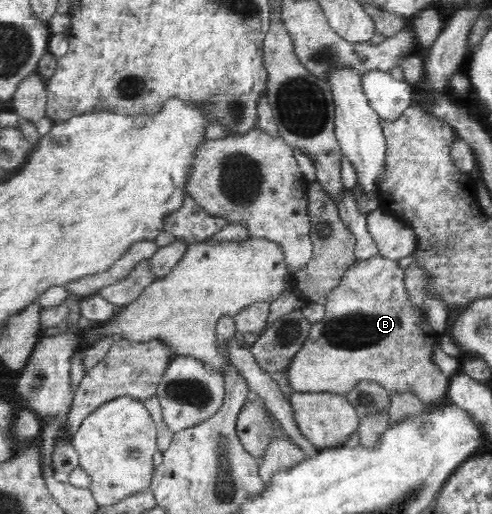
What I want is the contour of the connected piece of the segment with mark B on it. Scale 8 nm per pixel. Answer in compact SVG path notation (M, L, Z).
M375 255L365 260L356 260L353 265L349 266L349 269L343 274L339 285L333 288L326 297L326 302L324 303L324 318L312 324L309 330L309 337L305 339L303 347L297 351L295 359L291 360L289 367L287 367L287 370L289 370L287 371L287 376L289 376L289 384L291 384L290 388L293 392L329 392L345 395L347 392L351 391L359 381L373 381L374 383L379 383L383 388L389 391L389 393L411 390L411 392L417 394L419 400L428 407L448 402L448 387L451 379L449 376L443 374L443 372L437 368L436 363L433 362L433 356L436 355L437 344L441 343L441 333L429 325L429 322L425 319L425 315L422 315L421 311L418 311L417 307L414 307L413 300L409 299L409 295L406 295L405 277L406 270L403 270L399 266L397 260L379 255Z

